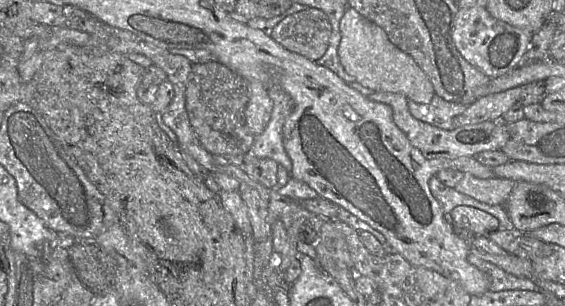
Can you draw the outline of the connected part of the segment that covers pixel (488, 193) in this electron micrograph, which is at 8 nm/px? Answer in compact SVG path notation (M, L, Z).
M464 173L462 179L454 189L480 202L503 206L515 183L512 179L499 177L481 179L469 173Z

